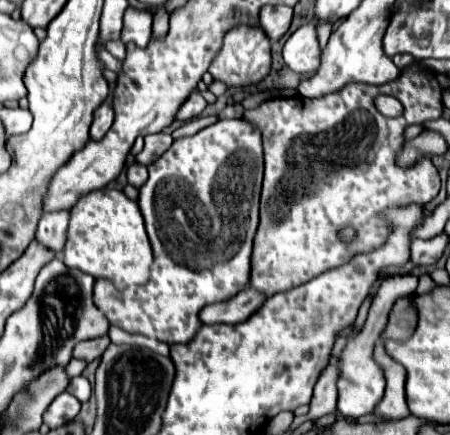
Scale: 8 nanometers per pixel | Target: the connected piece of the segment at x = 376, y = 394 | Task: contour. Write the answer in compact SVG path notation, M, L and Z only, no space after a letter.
M409 273L409 275L397 275L393 279L387 279L381 283L379 287L379 293L375 295L373 303L371 303L371 309L369 309L369 317L367 317L367 323L363 327L363 331L351 339L347 343L347 347L343 349L343 353L339 355L339 369L341 369L341 377L337 381L337 389L339 389L339 403L337 403L337 409L341 415L349 415L349 417L363 417L363 415L369 415L373 413L373 409L377 409L381 397L383 397L383 389L385 389L385 379L383 379L383 371L379 369L379 365L375 363L373 359L373 347L375 347L375 341L379 339L379 333L383 331L385 327L385 321L387 321L387 313L391 311L393 303L399 299L399 297L405 297L405 295L413 295L415 289L417 289L417 283L419 283L419 277Z

